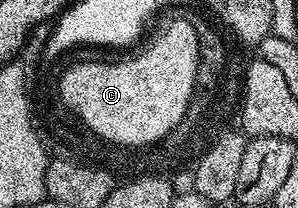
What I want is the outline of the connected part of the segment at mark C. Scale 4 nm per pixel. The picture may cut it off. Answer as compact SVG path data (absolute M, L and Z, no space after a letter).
M187 18L176 19L156 40L149 51L136 55L133 59L120 59L113 67L72 67L60 79L60 99L78 117L81 124L91 121L92 127L103 134L119 139L146 141L155 135L164 135L172 122L180 119L180 111L191 107L197 94L196 74L202 68L198 33Z

